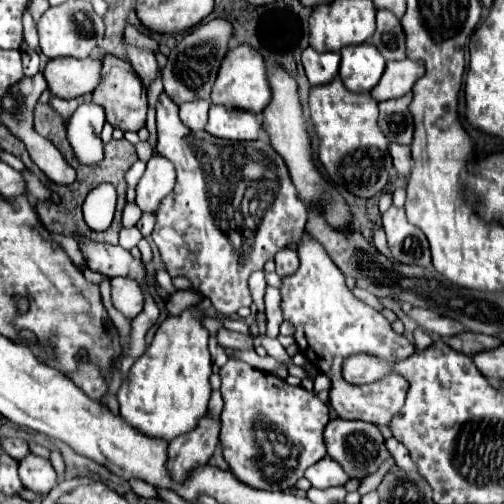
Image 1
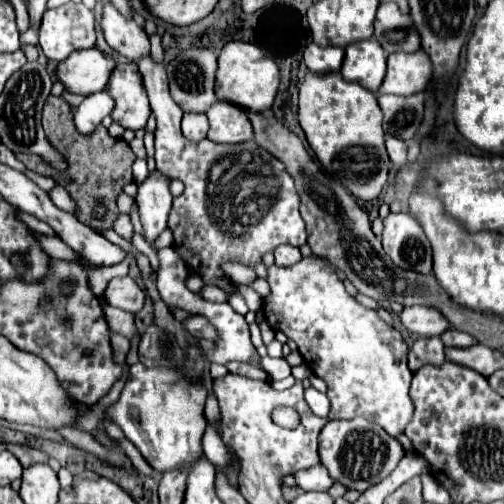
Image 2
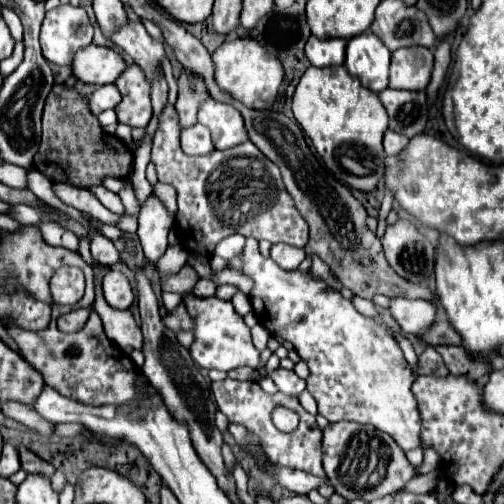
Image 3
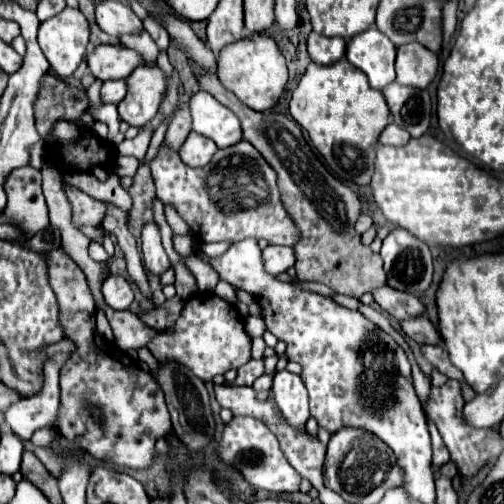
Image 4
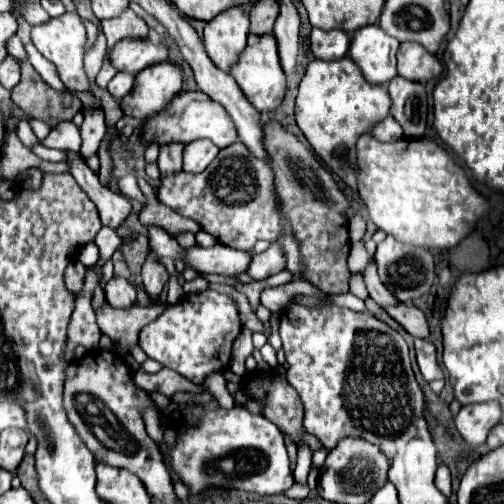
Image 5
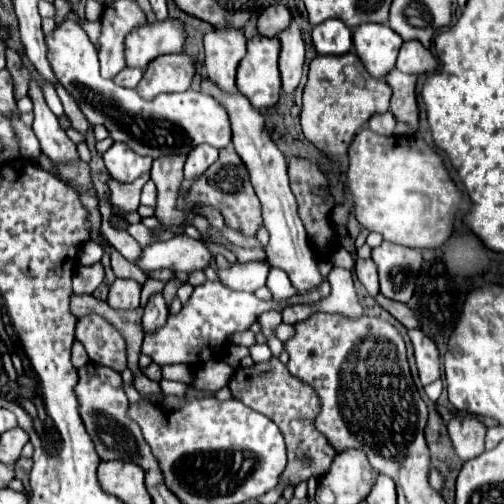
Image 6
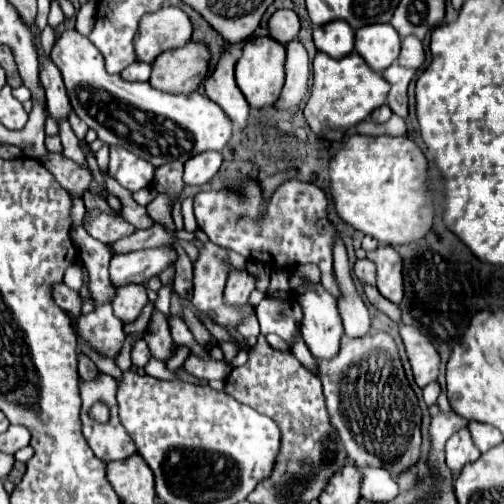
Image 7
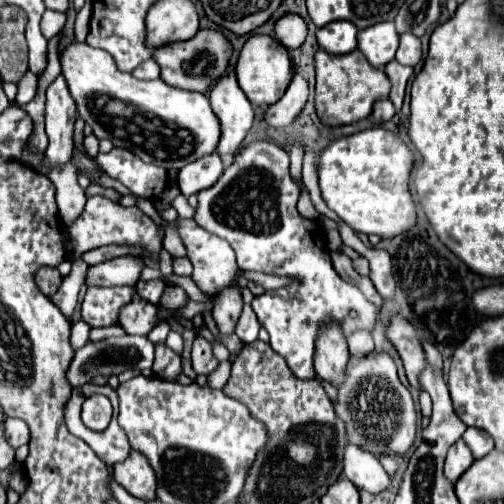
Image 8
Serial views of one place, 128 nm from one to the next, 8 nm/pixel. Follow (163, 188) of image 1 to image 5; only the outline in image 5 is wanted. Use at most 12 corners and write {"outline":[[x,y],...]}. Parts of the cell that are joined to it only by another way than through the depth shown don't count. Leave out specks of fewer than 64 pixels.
{"outline":[[154,250],[142,266],[142,282],[156,302],[168,272]]}

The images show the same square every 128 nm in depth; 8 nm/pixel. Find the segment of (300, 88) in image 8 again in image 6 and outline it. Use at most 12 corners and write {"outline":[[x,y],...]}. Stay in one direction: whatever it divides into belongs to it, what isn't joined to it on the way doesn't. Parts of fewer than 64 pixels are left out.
{"outline":[[296,22],[280,32],[280,76],[286,94],[302,78],[304,40]]}

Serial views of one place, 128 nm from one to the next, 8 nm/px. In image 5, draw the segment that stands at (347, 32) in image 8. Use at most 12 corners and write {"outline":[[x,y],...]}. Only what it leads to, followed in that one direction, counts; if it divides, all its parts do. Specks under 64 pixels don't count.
{"outline":[[312,28],[310,50],[320,60],[340,60],[348,34]]}

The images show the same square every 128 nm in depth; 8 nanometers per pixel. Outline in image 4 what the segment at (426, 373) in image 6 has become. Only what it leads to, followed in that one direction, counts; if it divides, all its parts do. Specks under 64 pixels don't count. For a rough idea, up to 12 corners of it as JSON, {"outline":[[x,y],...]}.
{"outline":[[424,346],[424,356],[442,374],[462,380],[444,346]]}

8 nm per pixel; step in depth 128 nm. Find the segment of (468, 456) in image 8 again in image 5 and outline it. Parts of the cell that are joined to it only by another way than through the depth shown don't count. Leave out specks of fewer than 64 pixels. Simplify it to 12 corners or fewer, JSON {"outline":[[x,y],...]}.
{"outline":[[496,402],[462,406],[454,416],[458,434],[470,444],[486,442],[500,422]]}

